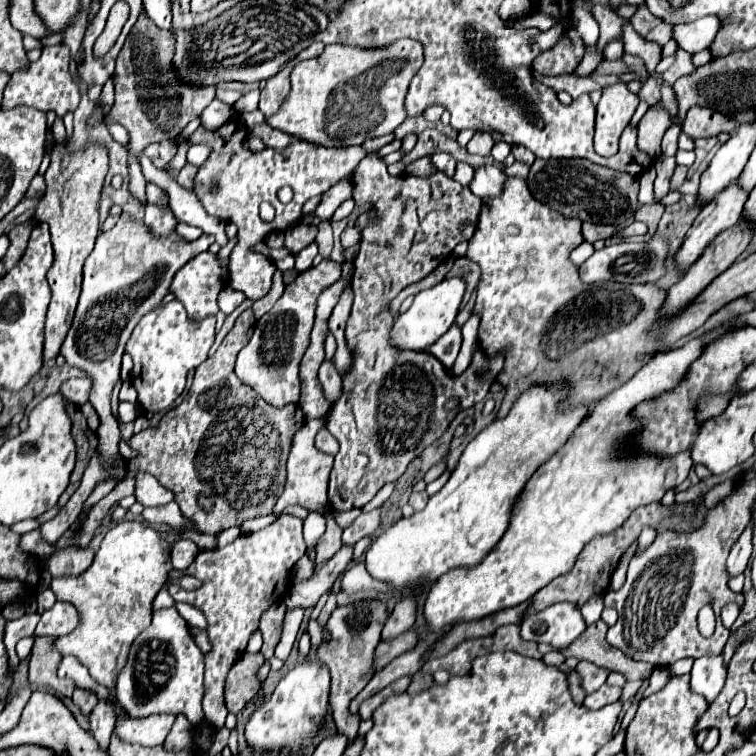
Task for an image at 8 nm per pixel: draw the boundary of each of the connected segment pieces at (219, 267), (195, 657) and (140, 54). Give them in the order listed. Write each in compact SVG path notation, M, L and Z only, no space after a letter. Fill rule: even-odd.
M205 251L205 253L197 255L197 257L193 257L193 261L189 261L185 267L181 267L175 273L169 291L175 295L177 301L181 301L185 305L189 319L201 321L201 319L205 319L209 315L215 315L219 311L219 307L217 307L217 293L223 289L223 285L229 283L225 267L227 267L227 259L225 261L217 261L215 255Z
M175 607L153 611L151 625L133 641L129 661L115 685L115 697L133 717L185 713L193 725L203 719L203 653L193 643L187 621Z
M145 13L139 15L133 25L115 67L115 103L105 117L105 125L119 123L129 133L129 191L141 203L145 199L145 177L141 173L139 155L153 141L175 139L185 125L197 117L215 97L215 87L211 85L191 85L181 81L175 65L175 35L169 29L159 29Z

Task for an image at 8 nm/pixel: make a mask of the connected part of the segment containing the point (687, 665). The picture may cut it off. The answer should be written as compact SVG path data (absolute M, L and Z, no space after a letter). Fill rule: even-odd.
M684 658L679 661L676 661L673 665L669 665L671 671L671 677L677 675L688 674L691 671L694 659Z

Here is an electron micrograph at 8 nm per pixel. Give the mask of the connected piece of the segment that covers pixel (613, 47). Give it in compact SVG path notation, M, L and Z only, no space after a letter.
M611 41L609 45L607 45L607 49L605 49L605 61L617 61L617 59L623 59L623 55L625 55L625 49L623 49L623 41Z

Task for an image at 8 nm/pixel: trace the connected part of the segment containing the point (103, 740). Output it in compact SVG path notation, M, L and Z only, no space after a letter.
M99 701L97 707L93 709L93 713L89 715L89 723L91 723L91 733L93 733L95 741L99 743L99 747L101 747L103 751L107 751L109 737L111 737L111 733L113 733L113 725L115 725L113 707Z

